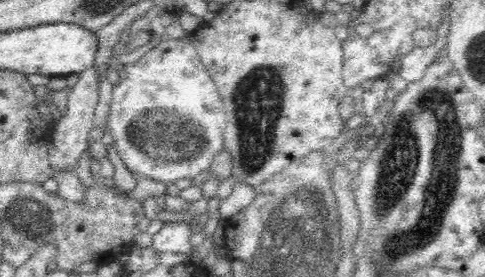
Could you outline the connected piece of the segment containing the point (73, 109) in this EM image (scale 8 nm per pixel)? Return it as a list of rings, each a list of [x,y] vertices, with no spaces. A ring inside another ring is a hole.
[[[95,67],[87,69],[79,75],[79,83],[69,89],[67,95],[67,111],[59,121],[55,121],[55,131],[51,137],[51,149],[49,149],[49,163],[53,169],[53,175],[61,169],[75,169],[81,155],[89,149],[89,133],[95,129],[95,109],[99,103],[99,73]]]

